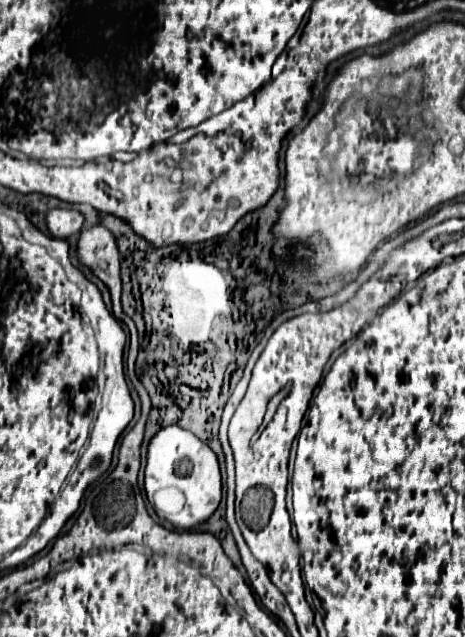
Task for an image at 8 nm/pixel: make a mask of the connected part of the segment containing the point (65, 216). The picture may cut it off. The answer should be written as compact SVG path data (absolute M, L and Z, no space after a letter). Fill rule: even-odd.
M52 209L48 211L48 229L54 237L58 239L66 239L70 235L80 233L82 225L84 225L84 215L76 209Z

